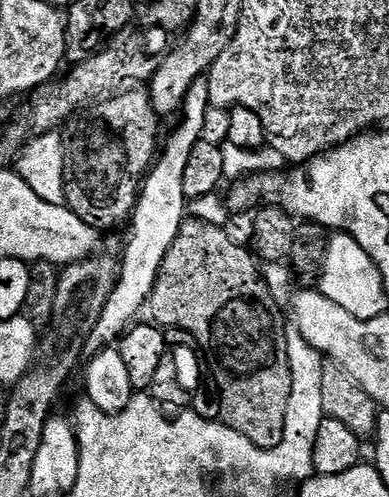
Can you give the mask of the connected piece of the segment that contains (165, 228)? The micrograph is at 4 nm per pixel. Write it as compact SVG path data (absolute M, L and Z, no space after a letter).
M205 78L197 79L185 95L178 127L171 133L167 143L163 144L159 157L143 180L138 204L130 218L132 235L120 257L119 281L109 295L96 328L88 335L82 347L82 356L85 360L89 361L93 356L113 346L131 326L134 321L132 319L137 314L140 315L145 308L145 301L151 295L158 279L163 259L186 218L188 200L184 193L185 167L188 165L192 150L204 137L208 109L210 110L211 105L209 82Z

